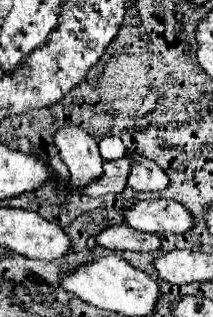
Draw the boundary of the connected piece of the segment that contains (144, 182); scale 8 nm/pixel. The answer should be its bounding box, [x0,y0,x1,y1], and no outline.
[125,151,169,191]

